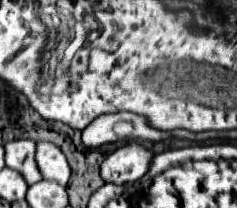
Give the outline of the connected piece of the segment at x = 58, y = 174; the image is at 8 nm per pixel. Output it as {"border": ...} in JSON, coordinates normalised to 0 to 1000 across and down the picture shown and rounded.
{"border":[[[160,688],[152,697],[152,784],[177,832],[177,861],[245,870],[253,889],[278,889],[295,861],[295,793],[270,755],[270,736],[219,697],[219,688]]]}

